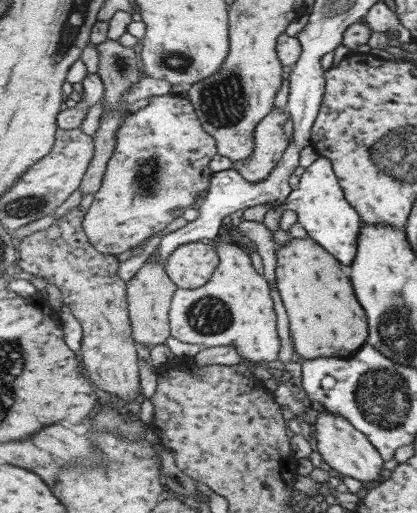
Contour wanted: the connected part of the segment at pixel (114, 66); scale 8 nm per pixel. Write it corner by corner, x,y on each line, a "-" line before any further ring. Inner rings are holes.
110,38
101,44
94,45
94,47
99,51
99,73
106,86
106,91
104,94
105,113
103,113
103,119
101,119
99,128
93,136
96,140
96,154
80,187
83,194
92,195
101,188
105,173
108,169
108,162
111,160
117,146
117,131
120,130
125,117
131,114
127,112
129,108
126,106
129,104
124,104
124,96
135,83
138,83
145,77
144,74
141,73
141,62
139,62
139,58
135,55
135,51
137,52
136,47
129,48
128,46
123,46
118,40
111,40

